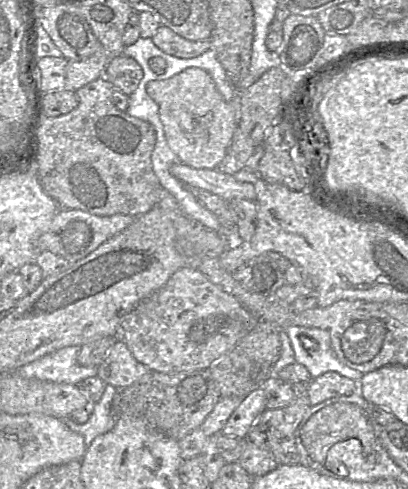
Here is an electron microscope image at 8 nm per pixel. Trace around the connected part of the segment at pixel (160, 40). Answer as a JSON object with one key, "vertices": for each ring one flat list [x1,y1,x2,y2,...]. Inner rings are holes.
{"vertices":[[159,26,151,39,164,53,182,59,195,58,210,48,209,40,187,40,166,26]]}

